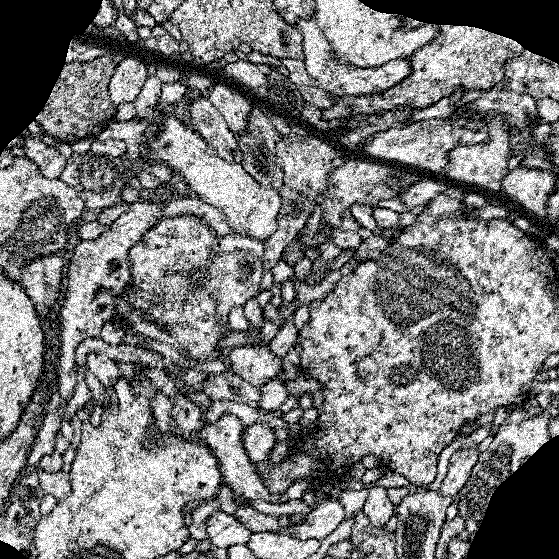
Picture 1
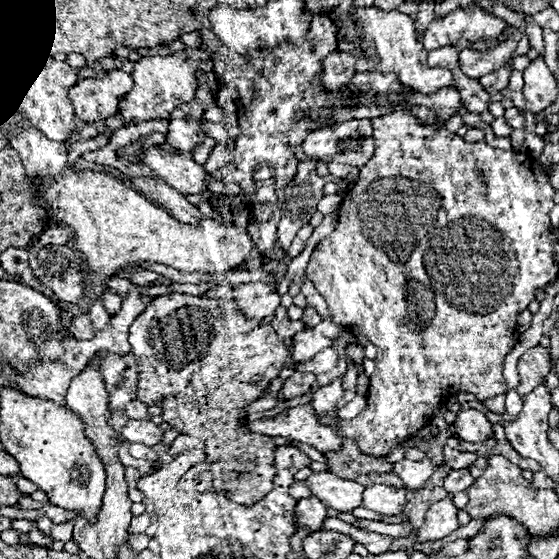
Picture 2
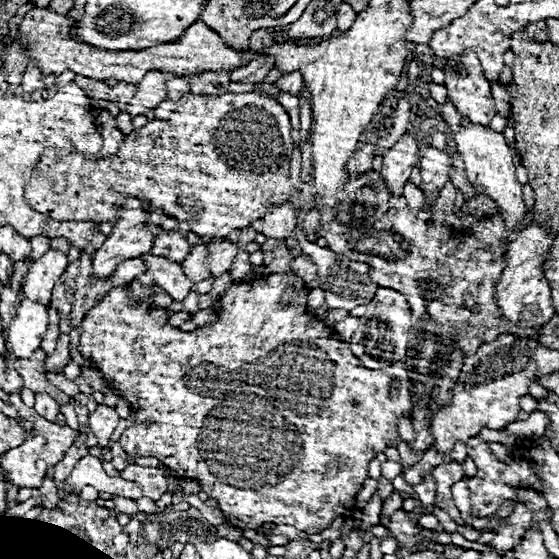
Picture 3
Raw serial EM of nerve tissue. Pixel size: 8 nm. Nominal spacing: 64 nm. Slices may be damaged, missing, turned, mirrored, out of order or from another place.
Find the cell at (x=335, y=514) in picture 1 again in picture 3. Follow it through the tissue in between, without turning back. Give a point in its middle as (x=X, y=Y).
(x=57, y=361)

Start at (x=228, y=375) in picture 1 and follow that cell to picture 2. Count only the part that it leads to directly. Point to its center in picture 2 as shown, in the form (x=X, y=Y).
(x=297, y=386)

